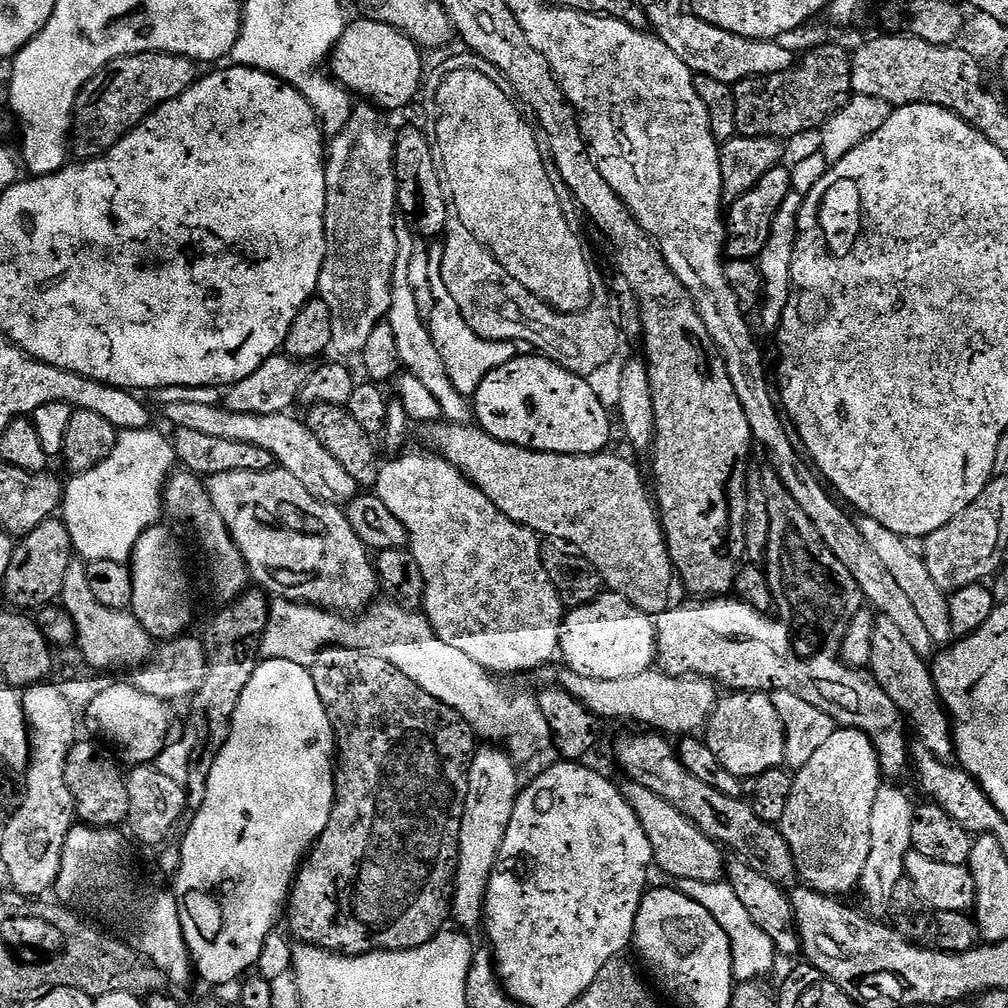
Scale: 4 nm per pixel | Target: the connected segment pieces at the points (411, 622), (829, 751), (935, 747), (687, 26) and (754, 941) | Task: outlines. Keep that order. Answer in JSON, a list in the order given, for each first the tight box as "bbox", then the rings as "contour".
[{"bbox":[260,598,552,762],"contour":[[[279,598],[271,601],[271,614],[269,616],[269,626],[266,628],[264,640],[261,642],[260,651],[263,659],[266,660],[285,660],[286,662],[298,662],[305,666],[312,665],[316,661],[316,655],[323,648],[353,648],[354,650],[366,650],[374,654],[377,658],[386,658],[390,666],[398,666],[410,682],[418,682],[426,694],[438,698],[446,706],[458,710],[462,718],[476,733],[477,737],[486,739],[488,742],[495,742],[503,746],[508,755],[517,762],[532,760],[545,747],[549,747],[552,739],[552,731],[546,722],[546,718],[540,709],[540,701],[535,695],[531,696],[528,692],[507,692],[499,684],[497,677],[488,672],[474,658],[469,658],[467,654],[461,654],[454,646],[447,642],[442,642],[438,634],[432,628],[432,623],[428,617],[416,610],[409,610],[400,607],[395,602],[380,604],[376,602],[367,610],[356,614],[348,615],[317,608],[315,604],[302,604],[294,600],[282,600]]]},{"bbox":[778,727,882,897],"contour":[[[837,727],[834,734],[830,734],[830,738],[826,738],[822,742],[822,746],[818,746],[818,750],[814,750],[809,755],[805,764],[799,765],[798,771],[792,776],[792,789],[790,790],[790,798],[786,802],[786,810],[782,814],[782,818],[778,821],[778,827],[782,838],[786,838],[786,846],[790,846],[790,854],[796,863],[796,876],[799,877],[807,887],[816,889],[817,892],[823,892],[825,896],[843,897],[843,892],[848,892],[857,887],[862,878],[862,869],[866,866],[866,858],[870,854],[870,813],[874,810],[874,798],[878,798],[878,790],[882,783],[882,773],[880,770],[880,755],[876,752],[876,747],[870,742],[870,738],[866,738],[866,734],[862,734],[853,728]]]},{"bbox":[870,619,954,760],"contour":[[[877,619],[874,638],[872,639],[872,662],[870,671],[876,681],[890,694],[901,713],[916,727],[919,743],[928,748],[940,760],[948,760],[954,752],[954,724],[948,710],[940,700],[940,694],[932,681],[932,669],[925,660],[902,638],[902,630],[888,619]]]},{"bbox":[647,7,793,86],"contour":[[[649,7],[647,13],[655,35],[666,42],[666,46],[670,46],[670,50],[674,50],[674,54],[678,54],[678,58],[682,58],[682,62],[686,62],[686,66],[697,76],[718,78],[718,82],[735,86],[752,76],[778,74],[793,67],[792,52],[784,42],[742,38],[738,34],[730,34],[730,30],[722,30],[700,20],[694,14],[683,16],[680,12],[672,13],[668,8]]]},{"bbox":[677,879,776,983],"contour":[[[693,879],[677,881],[677,889],[710,910],[710,914],[724,930],[731,942],[732,975],[735,981],[744,983],[748,980],[763,979],[774,966],[776,951],[772,939],[754,922],[746,911],[746,906],[739,901],[737,894],[727,883],[718,884],[694,882]]]}]

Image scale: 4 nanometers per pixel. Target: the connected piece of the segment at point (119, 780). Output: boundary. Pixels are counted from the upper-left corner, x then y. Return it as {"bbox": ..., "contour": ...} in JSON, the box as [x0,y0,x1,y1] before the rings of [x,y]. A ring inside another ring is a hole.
{"bbox":[65,740,130,828],"contour":[[[83,740],[73,745],[65,766],[65,782],[69,784],[76,803],[75,815],[94,828],[116,828],[127,821],[130,810],[125,769],[107,747],[99,748],[98,745]]]}

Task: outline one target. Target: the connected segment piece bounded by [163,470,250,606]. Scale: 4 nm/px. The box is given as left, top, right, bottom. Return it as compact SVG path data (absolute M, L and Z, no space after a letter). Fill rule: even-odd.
M187 470L173 471L168 478L164 490L163 511L168 512L180 524L189 524L196 540L200 543L202 551L208 555L212 563L212 576L216 579L216 596L221 600L221 605L230 605L239 599L241 593L249 591L250 573L247 564L244 563L242 554L218 510L208 493L207 483L196 473Z

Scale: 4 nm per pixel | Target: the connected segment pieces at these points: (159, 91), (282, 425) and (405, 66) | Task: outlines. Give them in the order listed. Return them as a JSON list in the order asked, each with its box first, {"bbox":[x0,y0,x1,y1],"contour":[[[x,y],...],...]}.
[{"bbox":[74,52,198,160],"contour":[[[143,52],[110,62],[82,91],[74,109],[74,152],[80,160],[105,156],[155,108],[186,94],[198,79],[197,65],[169,52]]]},{"bbox":[164,400,358,502],"contour":[[[172,400],[164,408],[164,416],[173,429],[199,430],[213,438],[230,438],[230,442],[246,442],[266,450],[276,459],[277,465],[285,468],[310,494],[329,502],[351,502],[358,495],[358,485],[350,476],[350,470],[330,454],[330,450],[318,442],[316,435],[308,429],[303,419],[295,420],[292,414],[242,414],[232,412],[226,406],[199,404],[196,400]]]},{"bbox":[330,18,424,109],"contour":[[[373,18],[356,20],[345,27],[342,38],[336,43],[330,57],[330,72],[336,83],[365,101],[371,102],[377,109],[404,108],[420,92],[420,83],[424,80],[424,60],[422,49],[406,33],[394,26],[383,24]]]}]

